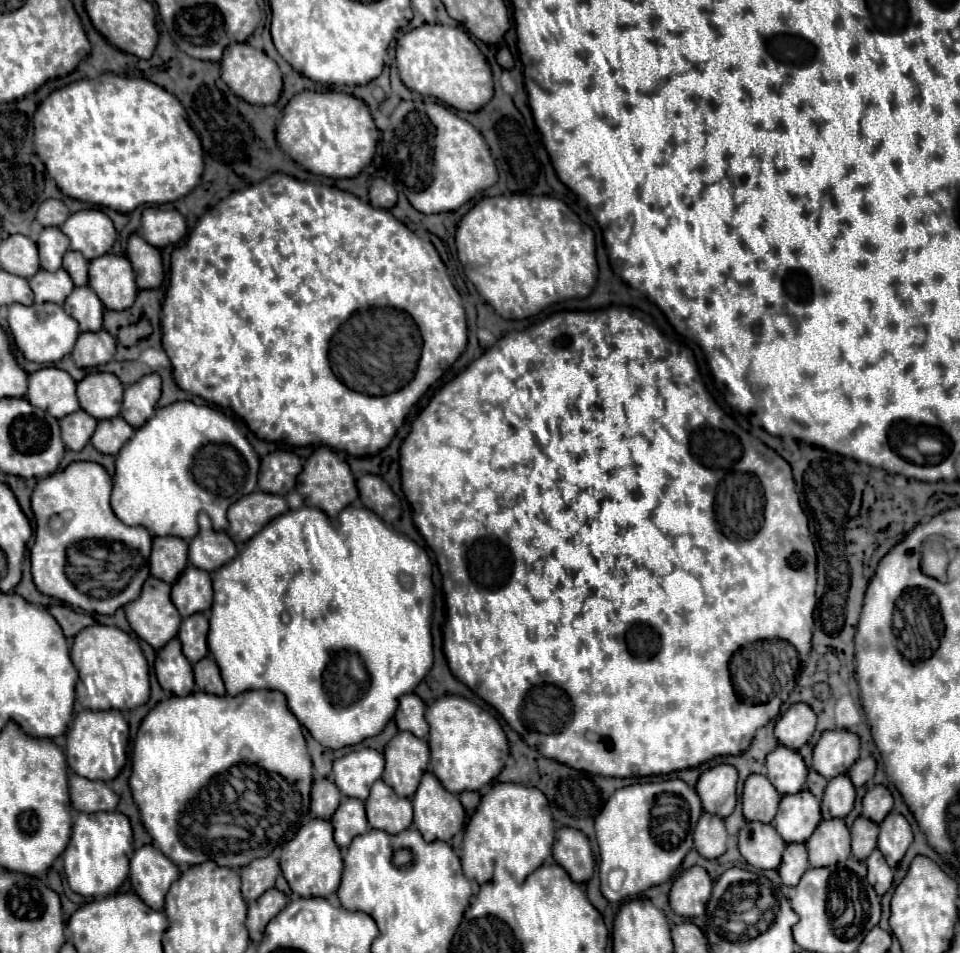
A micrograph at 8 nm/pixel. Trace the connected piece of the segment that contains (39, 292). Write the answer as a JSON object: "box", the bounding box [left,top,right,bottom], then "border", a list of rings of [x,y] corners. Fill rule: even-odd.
{"box":[29,269,75,303],"border":[[[41,269],[39,273],[35,273],[35,277],[29,277],[29,285],[35,293],[35,303],[63,303],[75,287],[71,275],[65,269],[57,269],[55,273],[47,273],[45,269]]]}

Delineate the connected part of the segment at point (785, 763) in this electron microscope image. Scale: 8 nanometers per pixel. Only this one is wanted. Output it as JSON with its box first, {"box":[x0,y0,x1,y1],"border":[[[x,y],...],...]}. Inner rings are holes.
{"box":[767,745,807,795],"border":[[[779,745],[775,751],[767,755],[767,777],[775,785],[781,795],[797,793],[805,785],[807,767],[803,757],[795,749],[787,749]]]}

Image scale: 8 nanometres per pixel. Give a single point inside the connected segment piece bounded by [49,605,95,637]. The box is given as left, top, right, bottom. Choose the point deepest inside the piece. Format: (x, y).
(72, 623)

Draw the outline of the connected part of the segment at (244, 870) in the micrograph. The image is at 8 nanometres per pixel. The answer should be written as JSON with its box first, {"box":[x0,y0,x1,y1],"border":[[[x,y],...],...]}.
{"box":[241,857,279,903],"border":[[[273,857],[255,859],[249,865],[241,867],[243,899],[247,903],[259,899],[267,889],[271,889],[275,885],[277,875],[279,875],[279,861]]]}

